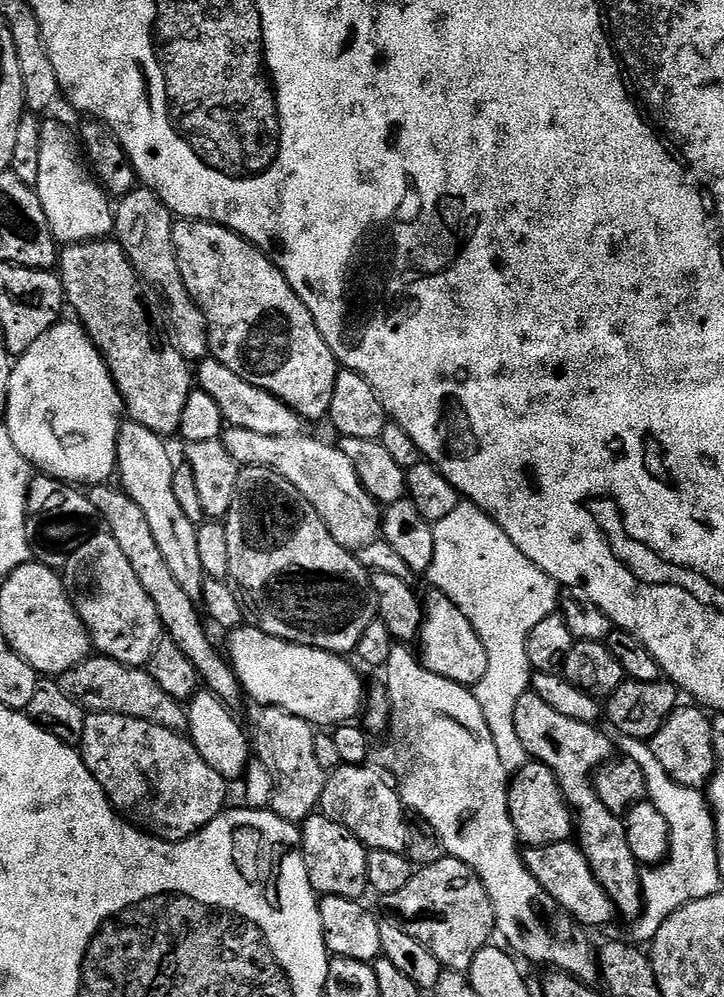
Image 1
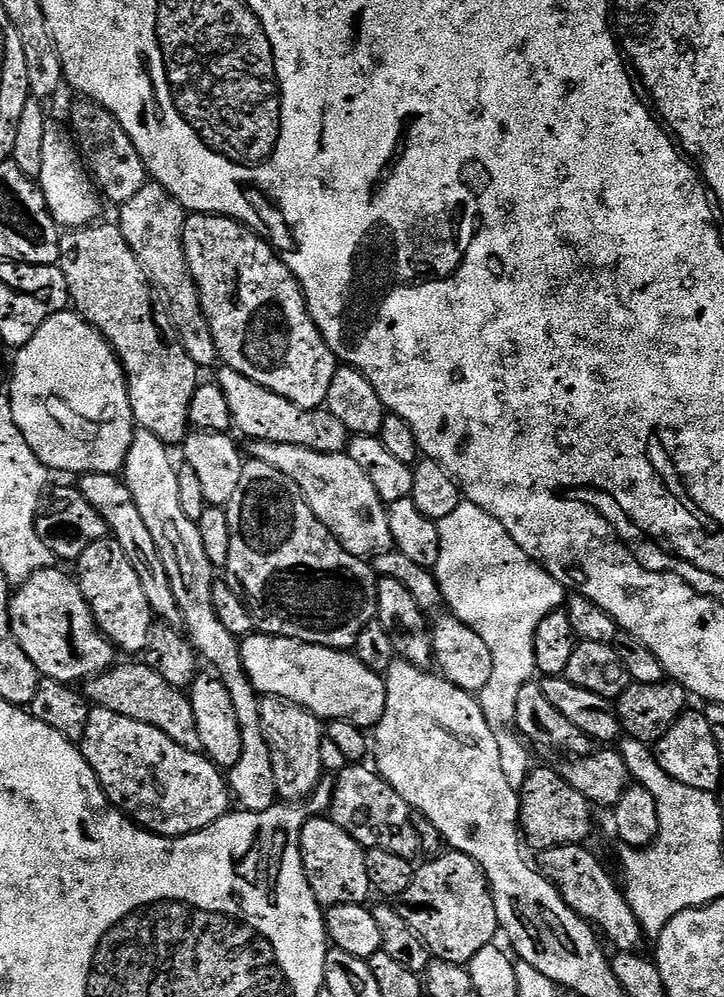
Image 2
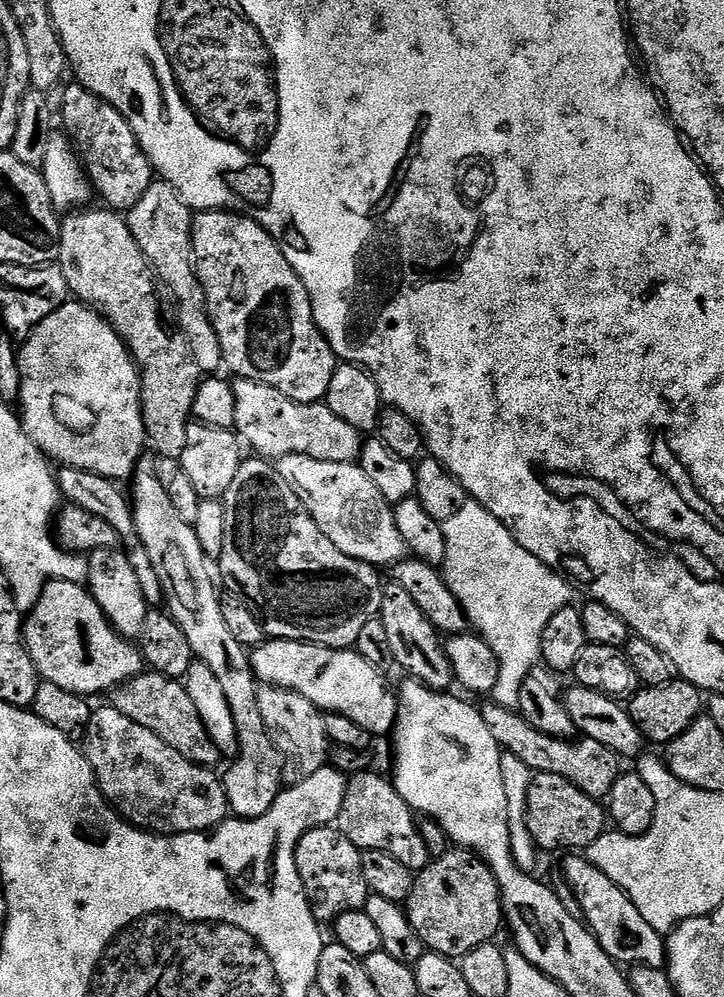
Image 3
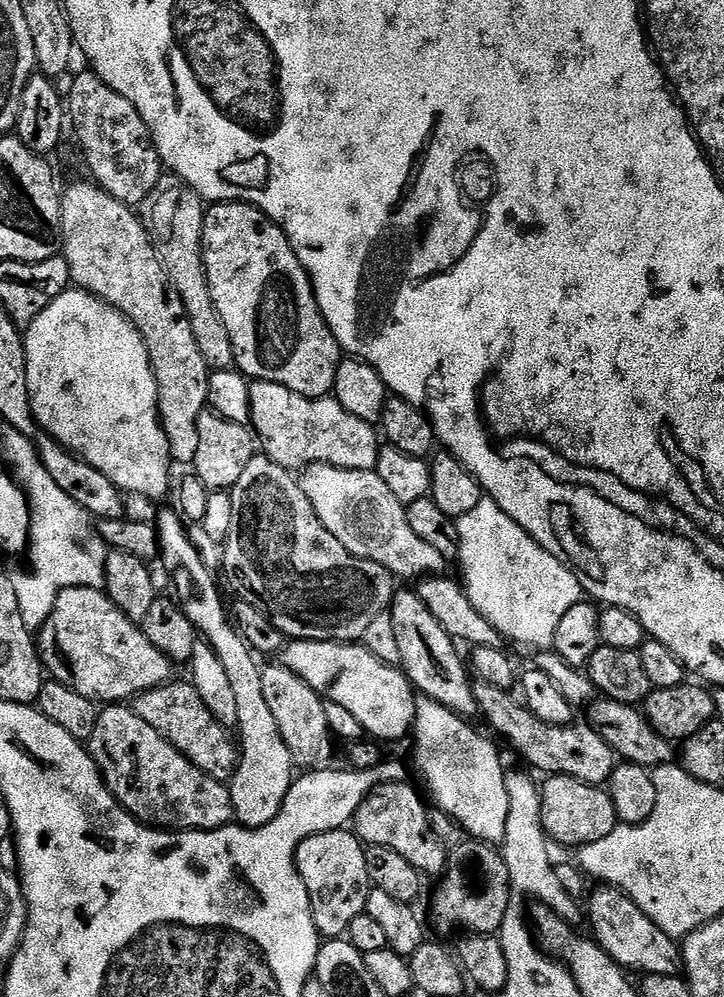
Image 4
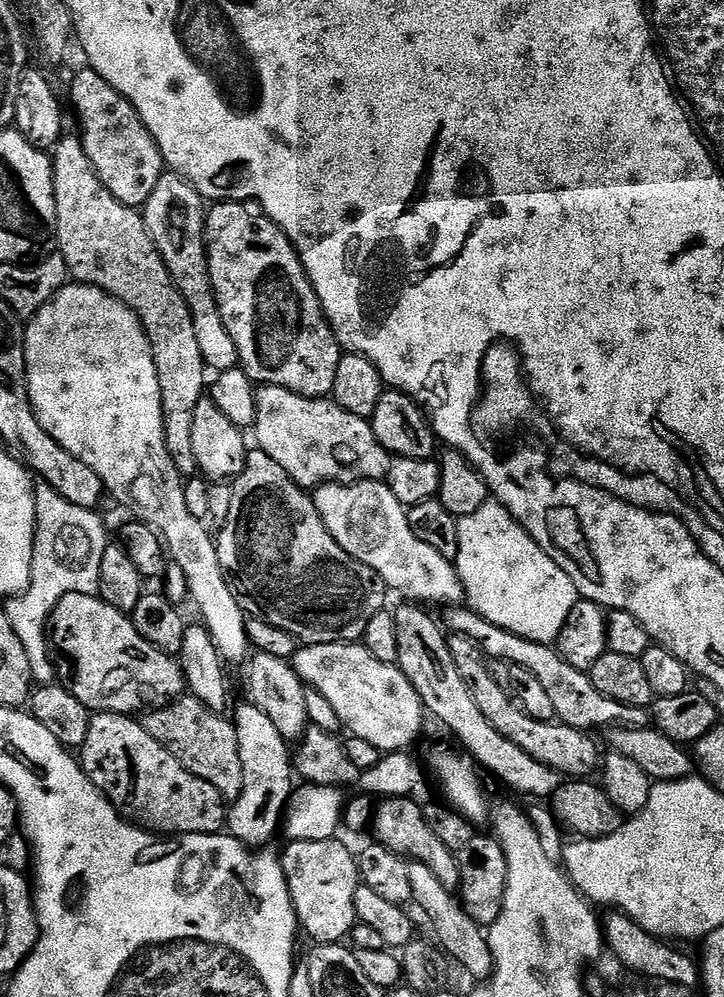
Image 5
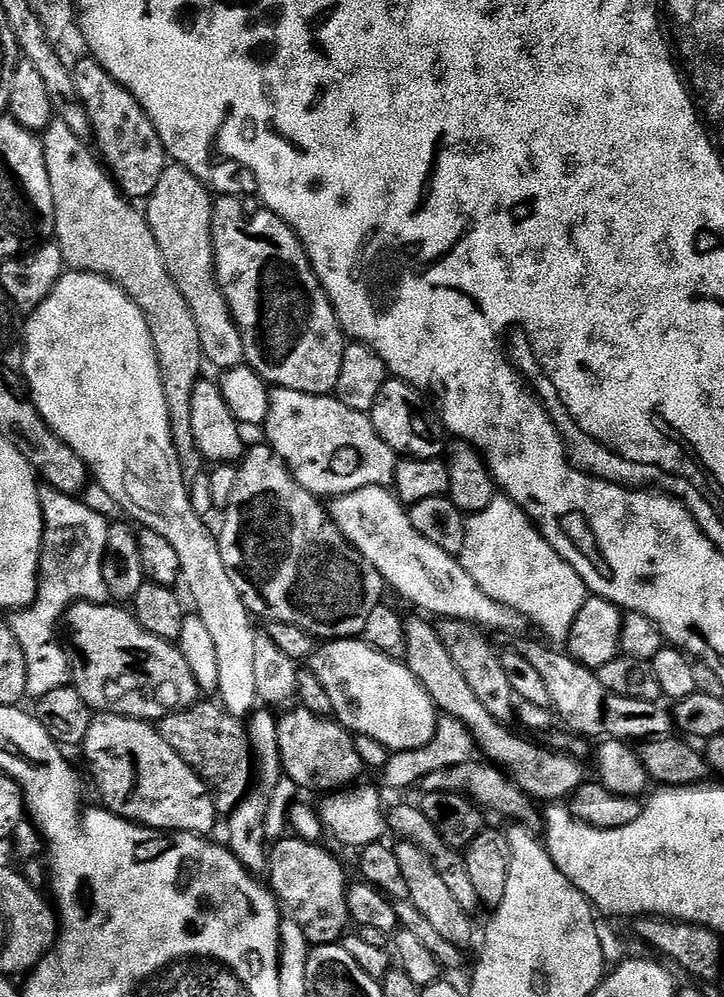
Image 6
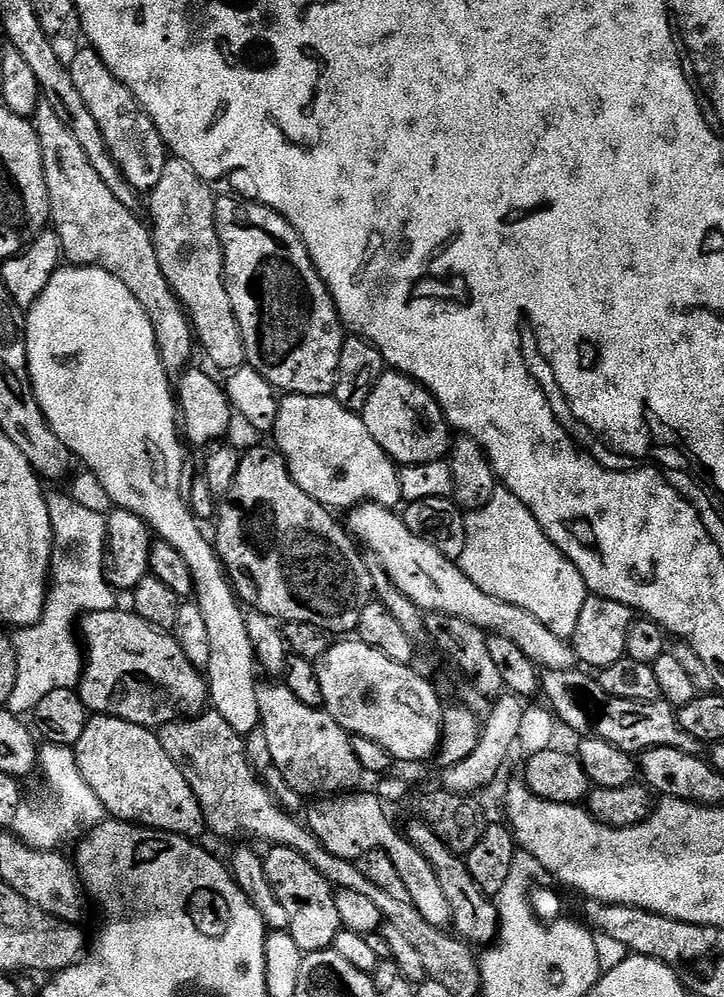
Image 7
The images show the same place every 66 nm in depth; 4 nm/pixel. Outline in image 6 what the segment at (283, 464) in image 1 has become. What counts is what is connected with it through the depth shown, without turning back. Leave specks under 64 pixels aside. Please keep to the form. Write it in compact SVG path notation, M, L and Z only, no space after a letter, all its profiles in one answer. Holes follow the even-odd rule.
M387 487L363 488L354 490L345 496L337 496L331 501L330 515L340 533L348 539L348 543L380 571L380 577L384 580L385 585L391 591L393 588L402 599L409 600L416 607L413 609L424 614L431 614L436 618L467 620L469 624L477 625L484 630L497 628L500 632L520 632L526 628L524 617L513 611L512 608L507 608L504 604L491 600L477 586L474 578L470 578L470 574L460 565L457 557L446 554L446 550L438 550L438 546L434 546L434 542L426 542L426 538L422 538L422 534L418 534L418 530L414 530L408 517L408 508L401 504Z

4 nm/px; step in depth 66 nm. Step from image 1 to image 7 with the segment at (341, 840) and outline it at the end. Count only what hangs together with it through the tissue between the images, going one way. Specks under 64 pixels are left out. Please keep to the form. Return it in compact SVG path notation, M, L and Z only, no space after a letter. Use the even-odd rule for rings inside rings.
M272 846L269 849L263 857L265 872L288 915L287 931L291 932L294 942L304 954L331 949L335 936L342 929L332 881L328 880L301 852L279 846Z

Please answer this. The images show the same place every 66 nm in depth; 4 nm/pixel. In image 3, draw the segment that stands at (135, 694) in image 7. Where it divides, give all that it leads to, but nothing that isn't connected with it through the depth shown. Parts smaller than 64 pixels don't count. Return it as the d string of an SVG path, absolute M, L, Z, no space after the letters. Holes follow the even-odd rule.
M50 581L23 621L22 639L41 677L75 696L111 693L146 668L141 649L113 628L84 584Z

